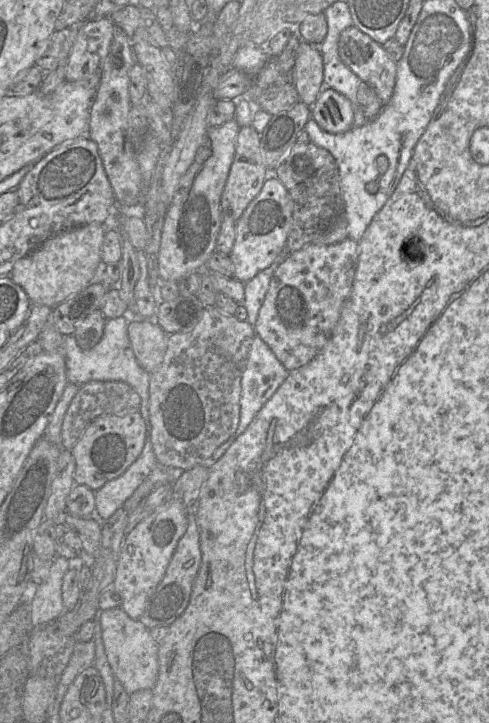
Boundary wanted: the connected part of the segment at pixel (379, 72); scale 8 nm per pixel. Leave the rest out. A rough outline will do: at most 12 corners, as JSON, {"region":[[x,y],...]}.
{"region":[[356,25],[339,37],[341,60],[391,99],[397,62]]}

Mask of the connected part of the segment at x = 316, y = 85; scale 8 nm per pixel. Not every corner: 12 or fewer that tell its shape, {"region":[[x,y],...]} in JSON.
{"region":[[301,36],[290,82],[314,105],[325,87],[322,53]]}

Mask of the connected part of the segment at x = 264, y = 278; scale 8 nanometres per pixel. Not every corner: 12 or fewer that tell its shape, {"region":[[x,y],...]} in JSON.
{"region":[[287,255],[244,283],[241,304],[252,326],[269,289],[271,278]]}

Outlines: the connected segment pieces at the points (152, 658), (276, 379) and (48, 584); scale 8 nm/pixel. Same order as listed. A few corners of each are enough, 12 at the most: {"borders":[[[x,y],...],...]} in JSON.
{"borders":[[[121,607],[100,611],[105,653],[128,694],[153,689],[159,643]],[[255,334],[241,375],[237,429],[218,461],[284,383],[289,372]],[[57,556],[30,605],[34,627],[64,613],[62,584],[70,559]]]}

